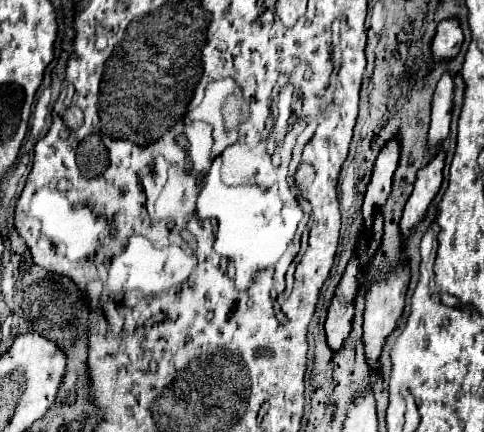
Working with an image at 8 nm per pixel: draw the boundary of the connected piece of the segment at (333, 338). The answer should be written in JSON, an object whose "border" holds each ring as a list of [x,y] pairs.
{"border":[[[353,256],[335,290],[335,296],[331,300],[327,320],[325,320],[327,344],[333,352],[339,352],[343,348],[343,342],[351,334],[351,324],[353,324],[353,314],[355,314],[357,274],[359,274],[359,260],[357,256]]]}

